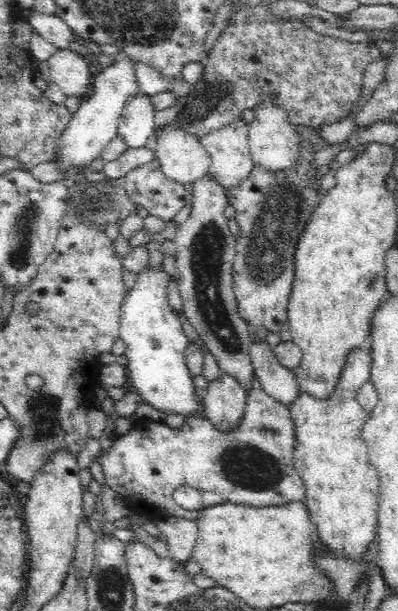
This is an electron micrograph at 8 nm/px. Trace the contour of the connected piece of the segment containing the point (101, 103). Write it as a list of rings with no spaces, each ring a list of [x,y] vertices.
[[[125,54],[116,57],[112,65],[103,67],[96,74],[91,83],[93,86],[92,95],[88,95],[88,100],[81,100],[78,110],[73,113],[68,130],[63,134],[59,142],[59,159],[56,163],[61,163],[70,171],[76,165],[88,165],[98,157],[101,157],[103,150],[114,137],[118,136],[118,124],[122,115],[122,109],[126,103],[138,95],[141,91],[136,80],[136,64],[134,60]]]

